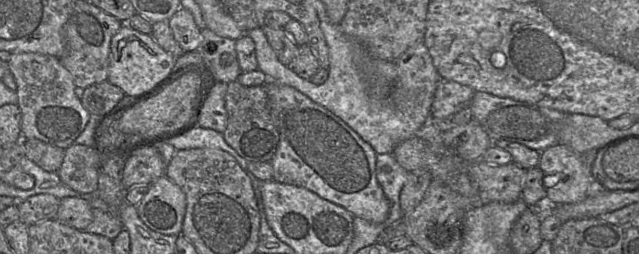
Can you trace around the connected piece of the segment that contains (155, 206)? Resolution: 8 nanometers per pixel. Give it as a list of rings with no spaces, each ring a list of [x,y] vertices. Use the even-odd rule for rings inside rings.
[[[163,175],[149,185],[147,193],[136,207],[138,216],[150,229],[178,236],[186,212],[183,190]]]

